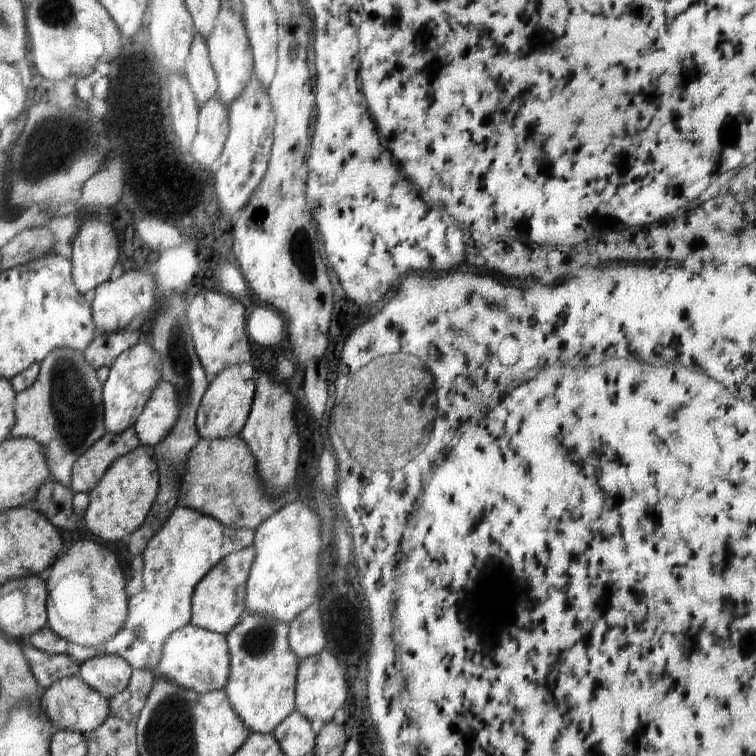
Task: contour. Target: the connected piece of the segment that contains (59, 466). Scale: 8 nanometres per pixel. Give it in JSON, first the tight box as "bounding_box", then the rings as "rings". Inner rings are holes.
{"bounding_box":[11,348,104,488],"rings":[[[56,348],[40,364],[36,382],[15,398],[15,428],[11,438],[40,441],[46,466],[53,481],[71,488],[72,468],[104,434],[102,386],[96,370],[84,360],[82,351]]]}

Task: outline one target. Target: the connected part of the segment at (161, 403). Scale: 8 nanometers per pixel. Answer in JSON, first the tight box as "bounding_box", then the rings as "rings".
{"bounding_box":[133,380,178,446],"rings":[[[158,380],[144,410],[133,425],[141,445],[157,446],[178,420],[178,398],[172,384]]]}

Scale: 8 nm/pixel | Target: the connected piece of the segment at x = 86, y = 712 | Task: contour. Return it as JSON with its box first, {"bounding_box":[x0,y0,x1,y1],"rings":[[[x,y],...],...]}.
{"bounding_box":[41,676,110,735],"rings":[[[78,676],[62,678],[49,688],[41,690],[41,708],[46,716],[52,722],[51,730],[68,730],[68,732],[78,732],[82,735],[96,730],[110,714],[108,708],[108,699],[102,694],[98,694],[94,688],[90,688],[86,682],[83,682]]]}

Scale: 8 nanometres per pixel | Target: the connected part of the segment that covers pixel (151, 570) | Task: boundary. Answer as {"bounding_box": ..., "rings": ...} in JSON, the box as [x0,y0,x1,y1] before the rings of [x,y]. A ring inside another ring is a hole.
{"bounding_box":[66,508,254,671],"rings":[[[174,508],[172,514],[168,516],[168,520],[148,540],[148,544],[146,544],[146,548],[142,552],[142,580],[144,580],[144,587],[141,592],[128,598],[128,618],[124,622],[124,626],[120,628],[120,632],[116,636],[112,636],[108,642],[104,642],[104,644],[100,644],[96,648],[82,647],[70,643],[66,654],[72,656],[78,666],[84,664],[84,660],[90,660],[90,658],[94,658],[98,654],[118,654],[120,658],[130,664],[132,669],[142,668],[142,670],[155,671],[158,662],[162,659],[162,648],[164,648],[168,636],[178,628],[187,626],[190,623],[192,594],[200,580],[203,580],[204,576],[207,576],[208,572],[211,572],[216,564],[220,564],[222,558],[225,558],[231,552],[252,545],[254,539],[254,529],[222,526],[218,520],[196,512],[192,508]]]}

